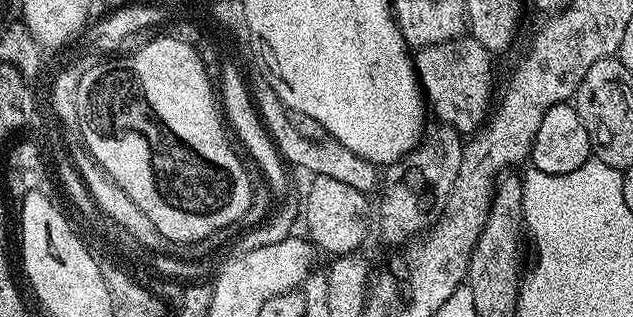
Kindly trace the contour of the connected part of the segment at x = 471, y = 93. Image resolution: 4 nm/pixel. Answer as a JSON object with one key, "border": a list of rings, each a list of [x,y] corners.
{"border":[[[458,41],[421,46],[414,51],[415,74],[430,113],[440,123],[455,127],[460,135],[467,136],[478,131],[489,96],[491,94],[492,51],[478,44],[459,46]]]}

